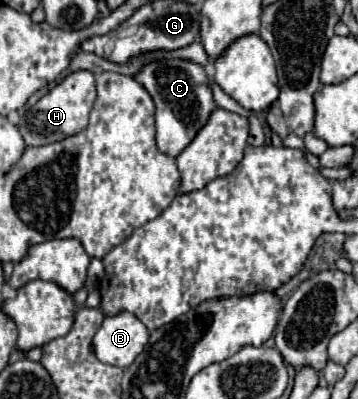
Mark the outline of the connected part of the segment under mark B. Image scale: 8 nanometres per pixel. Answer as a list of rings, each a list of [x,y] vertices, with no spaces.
[[[128,313],[106,317],[94,335],[94,353],[102,363],[130,367],[148,343],[150,331]]]

